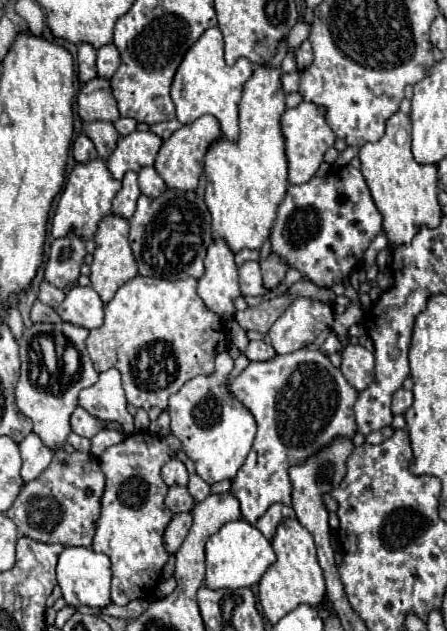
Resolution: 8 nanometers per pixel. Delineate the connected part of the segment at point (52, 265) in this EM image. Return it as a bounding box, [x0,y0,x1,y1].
[46,235,86,289]

